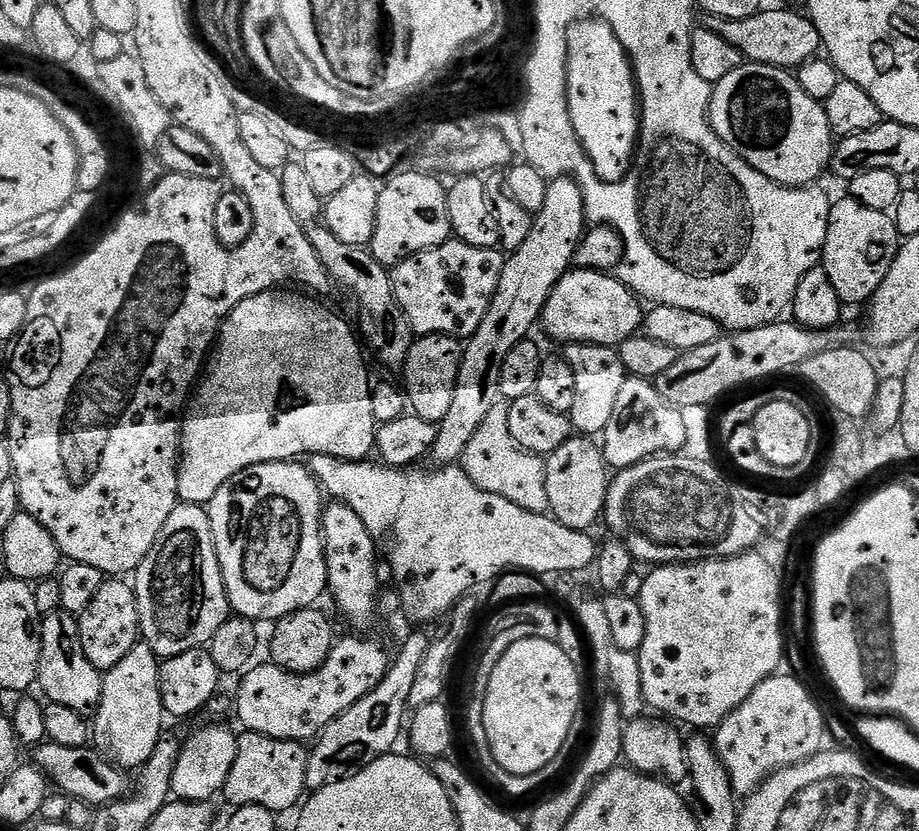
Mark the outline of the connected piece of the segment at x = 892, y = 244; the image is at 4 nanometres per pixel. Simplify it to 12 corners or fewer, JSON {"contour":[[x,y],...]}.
{"contour":[[851,198],[830,210],[822,267],[845,305],[890,274],[902,237]]}

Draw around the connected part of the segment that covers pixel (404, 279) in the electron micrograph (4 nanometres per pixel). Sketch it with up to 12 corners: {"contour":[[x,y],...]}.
{"contour":[[450,238],[391,269],[413,333],[472,336],[506,256]]}

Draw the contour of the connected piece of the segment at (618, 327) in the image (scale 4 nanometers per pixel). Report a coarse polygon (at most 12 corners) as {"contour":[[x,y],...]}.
{"contour":[[573,267],[542,328],[561,345],[616,348],[646,315],[624,281]]}

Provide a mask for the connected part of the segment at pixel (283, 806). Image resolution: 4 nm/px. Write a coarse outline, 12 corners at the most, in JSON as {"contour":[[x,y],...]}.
{"contour":[[244,732],[224,783],[233,809],[306,796],[309,749]]}

